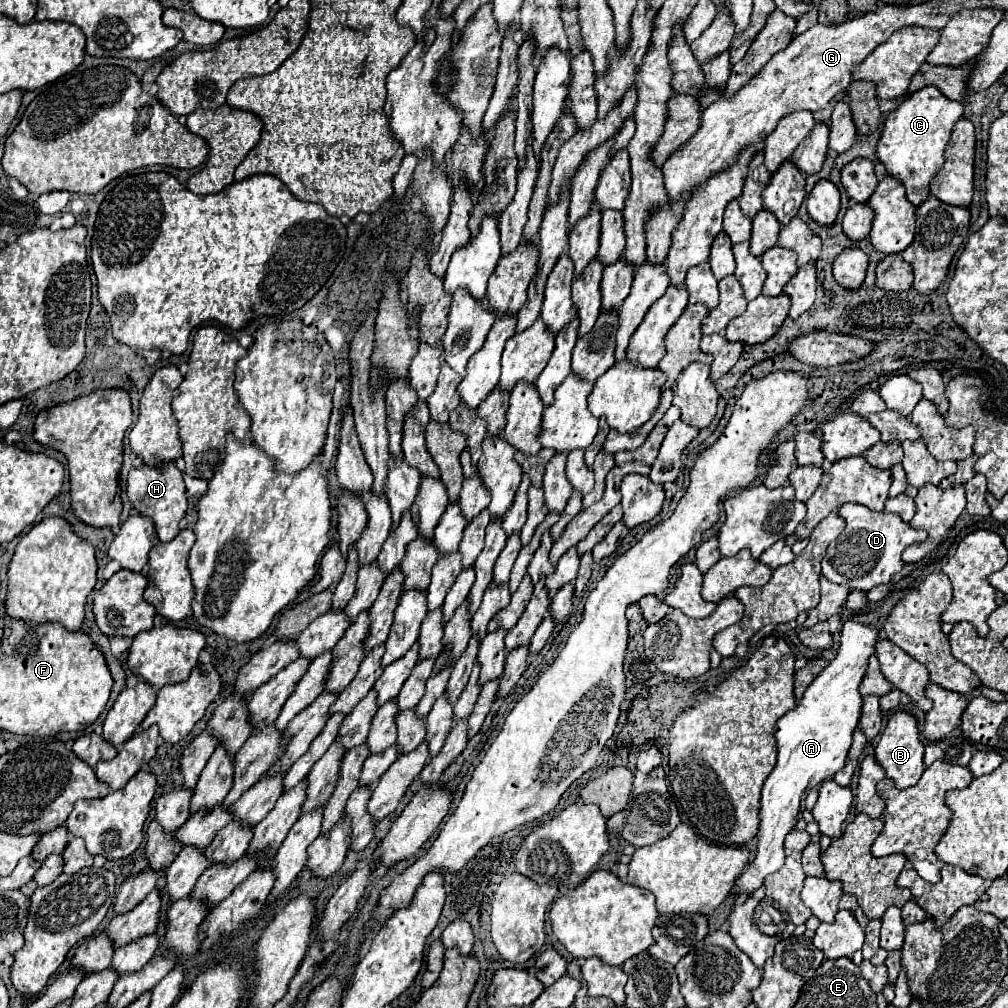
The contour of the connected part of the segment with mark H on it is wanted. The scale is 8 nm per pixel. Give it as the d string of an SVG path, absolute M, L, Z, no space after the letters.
M168 463L164 469L150 467L150 465L142 465L138 469L132 469L128 475L128 499L132 501L134 509L140 515L146 515L154 521L158 539L162 543L168 543L178 535L178 531L180 531L178 523L186 515L188 499L186 499L186 487L182 481L182 473L176 469L174 463Z

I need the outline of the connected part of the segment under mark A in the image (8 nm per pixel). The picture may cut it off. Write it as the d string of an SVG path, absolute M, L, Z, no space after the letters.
M846 621L834 661L830 661L830 665L808 685L802 701L776 723L774 739L778 761L762 787L756 857L734 883L736 897L752 895L768 875L784 865L784 837L802 817L806 793L820 785L826 777L834 777L844 767L852 745L852 733L858 727L862 713L862 695L858 687L862 683L868 657L874 653L876 641L878 631L874 627Z

